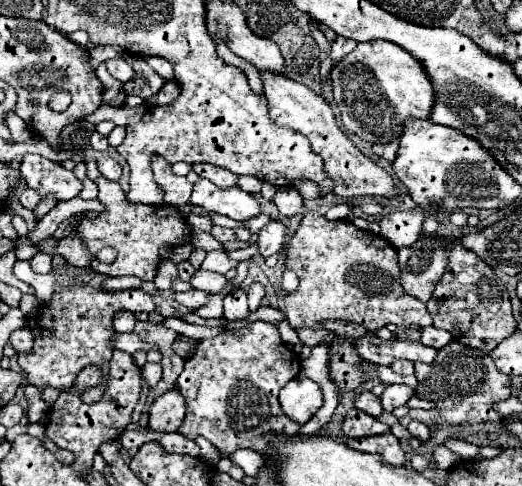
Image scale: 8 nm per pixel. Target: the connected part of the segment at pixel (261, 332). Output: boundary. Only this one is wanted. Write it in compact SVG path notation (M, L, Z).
M247 322L239 330L227 330L223 334L217 334L215 338L201 340L195 354L185 360L183 372L179 374L179 392L187 400L187 414L183 424L177 428L179 434L183 434L189 440L195 440L197 436L207 438L221 454L227 458L231 452L239 448L251 448L257 452L267 452L269 442L263 438L267 432L275 430L287 436L299 434L299 424L287 418L277 402L279 390L293 380L301 370L301 360L297 354L293 354L281 340L279 330L269 322Z

